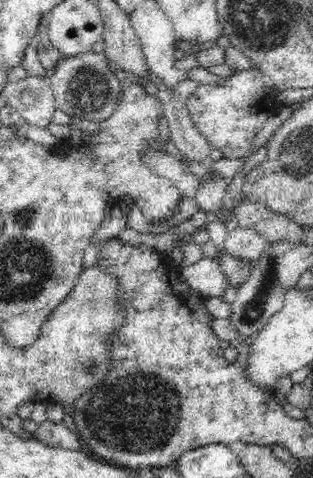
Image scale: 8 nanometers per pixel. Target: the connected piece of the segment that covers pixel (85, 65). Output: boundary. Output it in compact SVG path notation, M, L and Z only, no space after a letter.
M92 51L62 58L49 72L57 108L73 119L87 119L97 123L107 120L119 106L119 98L123 94L123 81L117 80L118 75L111 71L109 62L105 53Z

